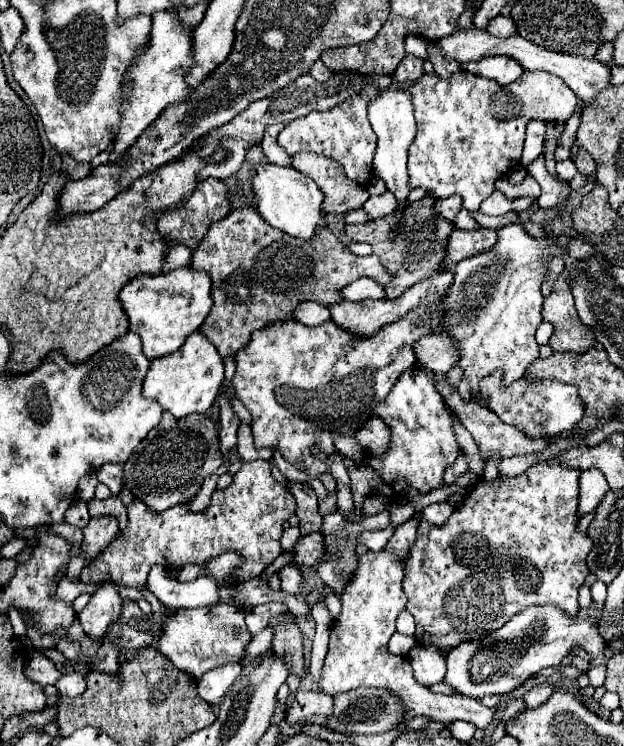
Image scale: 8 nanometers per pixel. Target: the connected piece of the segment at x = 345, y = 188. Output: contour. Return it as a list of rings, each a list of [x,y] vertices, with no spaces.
[[[298,152],[292,156],[292,166],[310,176],[324,194],[324,212],[346,214],[360,208],[368,198],[368,190],[354,180],[348,180],[338,162],[312,152]]]

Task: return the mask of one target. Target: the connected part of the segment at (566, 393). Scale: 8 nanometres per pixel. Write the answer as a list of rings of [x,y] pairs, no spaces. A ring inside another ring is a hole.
[[[500,372],[484,378],[480,390],[490,400],[488,408],[494,410],[502,422],[514,424],[532,438],[554,438],[564,432],[572,432],[584,416],[584,404],[578,398],[578,390],[570,384],[558,384],[552,380],[528,382],[526,378],[512,382],[508,388],[500,384]]]

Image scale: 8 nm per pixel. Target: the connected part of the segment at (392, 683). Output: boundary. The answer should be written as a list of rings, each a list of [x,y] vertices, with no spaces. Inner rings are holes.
[[[448,502],[430,504],[422,510],[418,518],[410,518],[404,524],[396,528],[392,538],[388,540],[386,548],[380,552],[368,550],[358,558],[358,566],[348,580],[344,592],[340,594],[342,600],[342,612],[333,622],[332,634],[328,644],[328,654],[322,670],[320,689],[330,696],[338,692],[350,692],[354,688],[386,688],[392,694],[400,698],[400,702],[406,706],[402,720],[398,726],[406,724],[408,720],[416,716],[430,716],[440,722],[454,722],[454,720],[466,720],[472,722],[476,728],[486,730],[494,718],[496,710],[484,706],[482,702],[474,698],[462,698],[462,696],[446,696],[436,694],[430,688],[418,684],[412,676],[412,668],[408,664],[408,658],[394,656],[388,652],[386,644],[390,636],[396,632],[396,616],[404,610],[408,598],[402,592],[402,578],[404,578],[404,560],[408,558],[410,546],[416,540],[416,528],[420,522],[430,524],[444,524],[446,518],[454,510]]]

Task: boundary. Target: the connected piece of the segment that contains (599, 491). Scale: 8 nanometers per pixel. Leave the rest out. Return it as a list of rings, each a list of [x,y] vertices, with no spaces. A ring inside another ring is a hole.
[[[588,468],[580,476],[580,504],[578,504],[578,518],[592,512],[600,498],[608,492],[608,482],[598,468]]]

